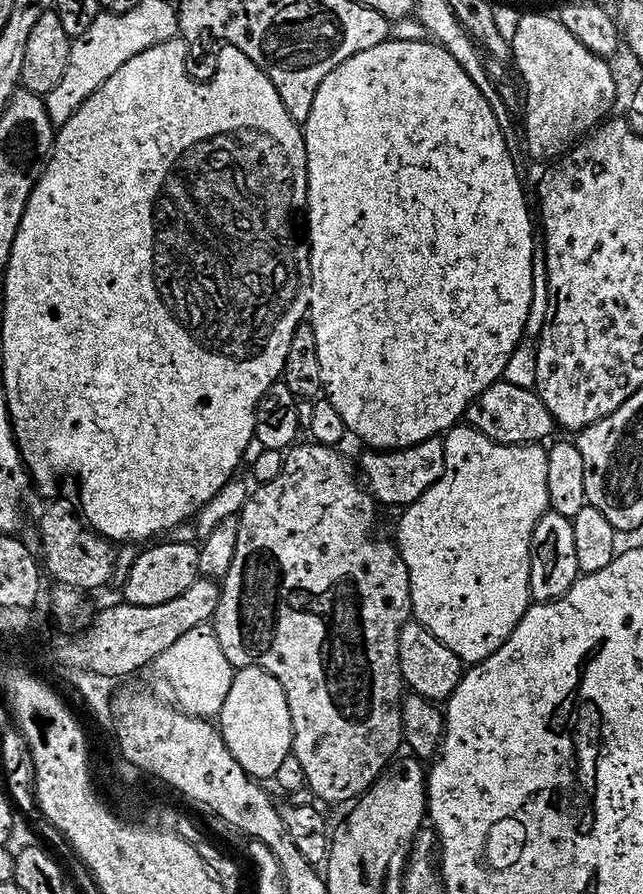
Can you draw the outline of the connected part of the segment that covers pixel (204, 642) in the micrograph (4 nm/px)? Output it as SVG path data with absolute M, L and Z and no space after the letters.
M204 626L192 628L185 636L178 638L175 647L168 652L165 666L168 680L176 684L176 696L184 700L184 707L180 709L184 715L206 721L219 717L222 706L226 706L226 694L230 694L234 667L227 660L212 630Z

